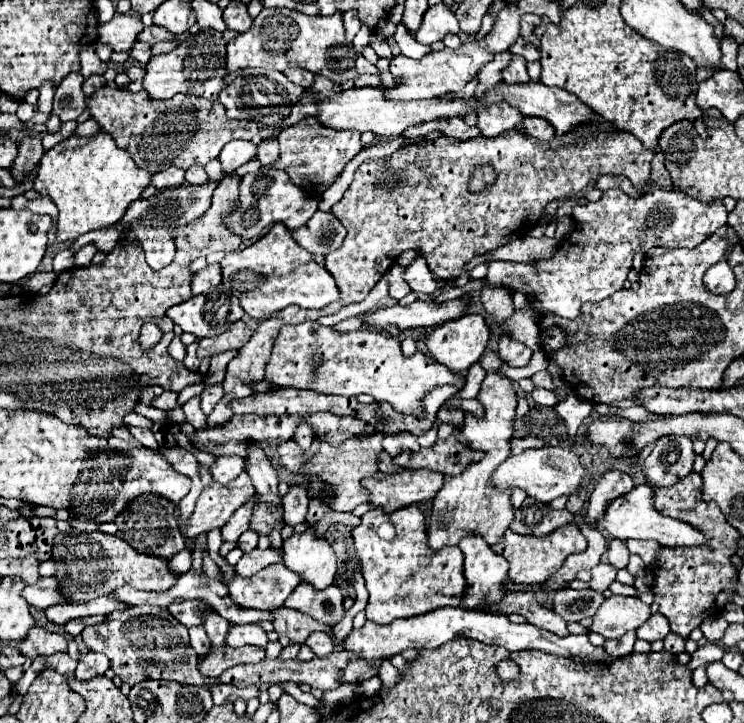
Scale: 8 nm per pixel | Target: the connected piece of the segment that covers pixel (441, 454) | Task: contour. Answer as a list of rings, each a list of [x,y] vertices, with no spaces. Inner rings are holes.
[[[452,433],[444,441],[438,441],[434,447],[420,449],[420,451],[404,451],[404,453],[394,457],[396,465],[400,465],[400,467],[406,467],[406,469],[430,469],[430,471],[438,471],[438,473],[444,473],[444,475],[458,475],[458,473],[462,473],[466,469],[466,463],[470,463],[470,459],[474,459],[474,451],[464,447],[456,439],[456,433]]]

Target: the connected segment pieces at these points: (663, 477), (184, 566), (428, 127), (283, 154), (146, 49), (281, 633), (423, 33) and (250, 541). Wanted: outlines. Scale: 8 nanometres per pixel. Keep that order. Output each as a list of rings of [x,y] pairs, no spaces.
[[[664,435],[654,443],[652,453],[644,459],[642,471],[656,487],[668,487],[684,479],[694,465],[692,441],[684,435]]]
[[[182,549],[180,553],[176,553],[172,557],[172,571],[178,571],[182,575],[188,569],[190,569],[190,551],[188,549]]]
[[[452,117],[428,121],[428,123],[422,123],[422,125],[412,125],[402,133],[402,137],[416,137],[416,135],[426,135],[426,133],[432,131],[439,131],[444,136],[461,141],[481,134],[478,127],[467,125],[462,117]]]
[[[306,117],[296,125],[284,127],[278,135],[278,143],[280,143],[280,157],[272,165],[266,165],[264,169],[276,167],[286,171],[290,175],[290,181],[302,187],[310,197],[320,197],[328,189],[324,185],[332,185],[332,181],[342,173],[346,163],[362,149],[358,131],[354,129],[336,131],[332,127],[322,125],[320,119],[316,117]]]
[[[136,41],[136,43],[132,45],[132,49],[128,51],[128,55],[130,55],[134,61],[138,61],[140,65],[146,65],[148,59],[152,57],[150,45],[146,45],[146,43],[142,43],[142,41]]]
[[[280,607],[274,611],[274,631],[278,633],[278,641],[282,643],[282,647],[286,647],[290,643],[304,643],[306,637],[316,629],[332,633],[332,627],[328,627],[328,625],[324,627],[324,623],[320,625],[318,621],[314,621],[308,615],[302,615],[294,609]]]
[[[438,3],[438,5],[426,9],[414,39],[418,43],[430,45],[438,39],[444,39],[446,33],[458,33],[458,31],[460,31],[460,27],[458,27],[454,13],[444,3]]]
[[[248,529],[248,531],[244,531],[244,535],[238,539],[238,547],[244,551],[244,553],[250,553],[256,545],[258,545],[258,533],[256,531],[252,531],[252,529]]]

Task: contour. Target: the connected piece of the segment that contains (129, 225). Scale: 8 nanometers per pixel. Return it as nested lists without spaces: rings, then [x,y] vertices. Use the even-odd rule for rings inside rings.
[[[212,179],[208,181],[208,185],[178,185],[178,187],[166,187],[166,189],[158,189],[150,199],[138,199],[134,201],[126,215],[118,221],[124,229],[120,231],[120,237],[128,243],[138,243],[144,253],[146,253],[146,261],[152,269],[164,269],[166,265],[172,263],[176,247],[174,247],[174,231],[178,227],[188,225],[190,221],[196,221],[204,215],[206,209],[202,207],[210,207],[210,197],[212,191],[218,187],[218,183],[214,183]]]

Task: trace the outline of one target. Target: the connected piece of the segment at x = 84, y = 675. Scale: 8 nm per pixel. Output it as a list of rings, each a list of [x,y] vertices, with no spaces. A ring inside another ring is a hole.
[[[88,651],[86,655],[82,655],[82,659],[78,661],[76,667],[76,677],[78,679],[90,679],[94,675],[104,675],[106,669],[110,667],[110,659],[102,653],[96,651]]]

